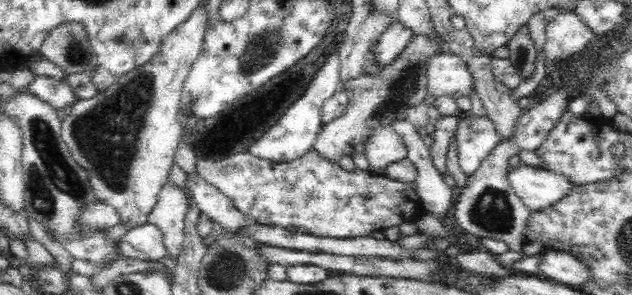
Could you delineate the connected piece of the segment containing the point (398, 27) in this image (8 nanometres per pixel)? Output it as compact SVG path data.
M396 20L390 23L390 26L386 26L377 40L376 58L387 67L407 48L414 37L414 31L402 21Z

